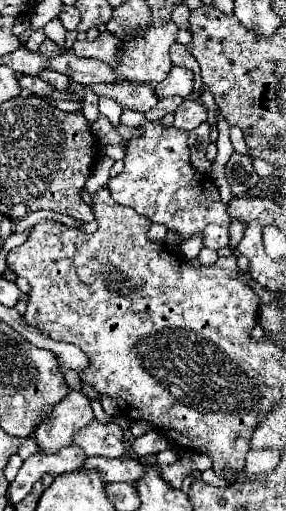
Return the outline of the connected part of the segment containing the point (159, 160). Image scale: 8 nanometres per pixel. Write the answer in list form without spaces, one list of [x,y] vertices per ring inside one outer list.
[[[123,108],[121,124],[143,126],[145,134],[139,140],[129,140],[123,158],[125,168],[107,184],[113,200],[125,206],[133,206],[151,222],[165,224],[169,230],[175,228],[183,240],[187,240],[195,232],[201,232],[203,244],[207,248],[217,250],[229,246],[231,218],[227,214],[227,204],[221,204],[217,186],[191,166],[187,132],[175,126],[163,126],[161,132],[159,122],[145,122],[141,112],[129,108]]]

